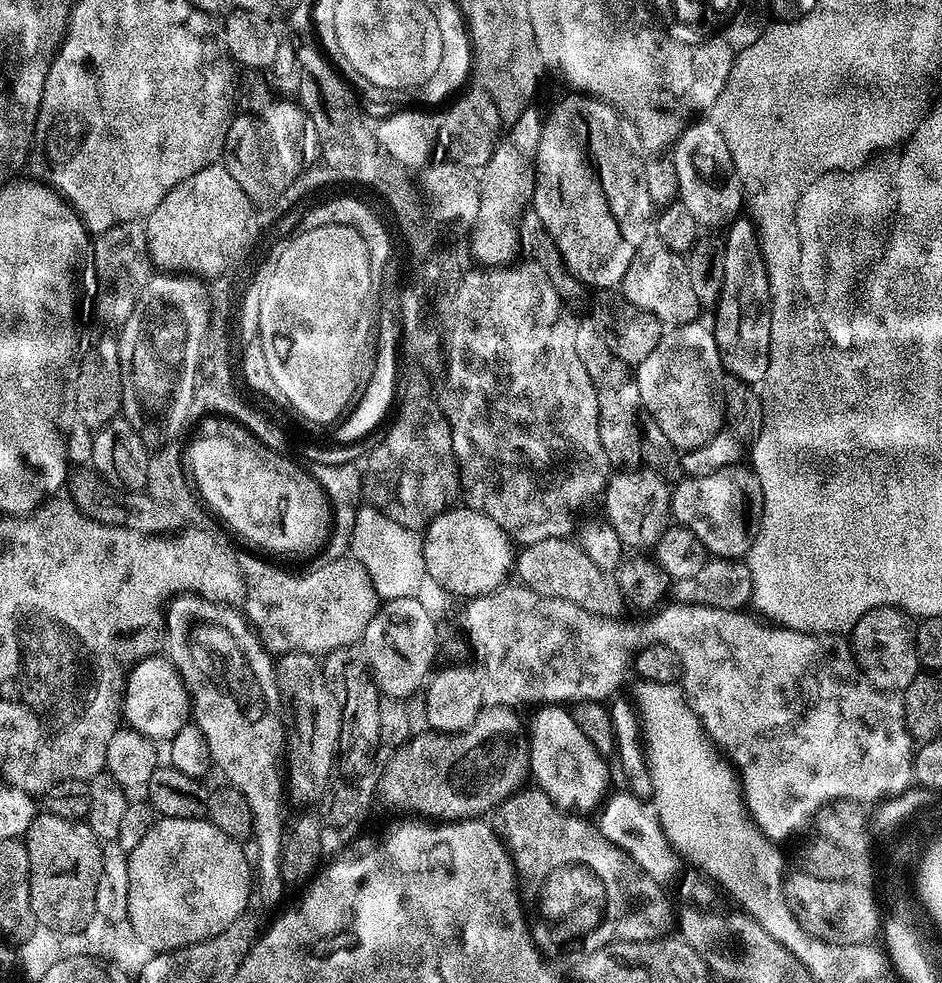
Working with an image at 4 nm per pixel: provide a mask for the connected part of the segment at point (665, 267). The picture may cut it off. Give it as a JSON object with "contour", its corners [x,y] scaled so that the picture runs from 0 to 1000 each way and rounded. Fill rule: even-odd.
{"contour":[[[695,238],[688,239],[686,246],[677,250],[677,258],[673,258],[673,267],[669,267],[660,287],[656,290],[656,297],[673,307],[673,311],[694,319],[706,332],[736,329],[742,322],[739,320],[744,320],[745,317],[732,287],[727,261],[711,254],[711,250],[707,250],[707,246],[703,246]]]}

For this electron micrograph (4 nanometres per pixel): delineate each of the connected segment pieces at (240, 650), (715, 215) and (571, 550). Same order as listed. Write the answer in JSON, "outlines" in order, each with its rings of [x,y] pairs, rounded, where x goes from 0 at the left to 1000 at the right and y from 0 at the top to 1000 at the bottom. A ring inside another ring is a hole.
{"outlines":[[[[196,604],[182,611],[176,621],[176,666],[183,675],[191,683],[191,689],[197,699],[202,709],[202,728],[203,731],[214,743],[219,751],[219,759],[223,759],[226,778],[239,789],[241,797],[245,801],[253,803],[257,812],[261,812],[261,820],[265,820],[268,825],[268,850],[272,855],[272,871],[270,867],[270,887],[274,894],[270,899],[270,920],[273,925],[280,924],[283,920],[289,920],[297,910],[304,906],[304,900],[297,892],[297,870],[300,865],[304,851],[304,837],[301,838],[301,820],[304,818],[304,806],[299,795],[299,766],[304,761],[304,737],[299,731],[297,733],[297,724],[299,728],[299,713],[297,704],[293,698],[293,681],[291,679],[290,668],[280,660],[276,654],[275,648],[268,641],[268,636],[259,630],[256,624],[249,619],[243,619],[241,615],[230,614],[226,610],[215,610],[212,606]]],[[[743,120],[731,126],[719,142],[711,162],[720,177],[721,207],[737,218],[744,233],[769,234],[787,219],[791,211],[790,193],[786,189],[779,161],[775,161],[775,153],[771,150],[771,140],[766,140],[762,128],[755,121],[747,121],[752,120]]],[[[576,548],[574,551],[557,554],[549,563],[546,580],[549,587],[553,588],[551,591],[574,607],[597,608],[598,611],[609,612],[611,616],[632,627],[655,630],[662,625],[662,619],[665,620],[662,605],[650,591],[649,585],[639,581],[620,562],[619,556],[606,548]]]]}

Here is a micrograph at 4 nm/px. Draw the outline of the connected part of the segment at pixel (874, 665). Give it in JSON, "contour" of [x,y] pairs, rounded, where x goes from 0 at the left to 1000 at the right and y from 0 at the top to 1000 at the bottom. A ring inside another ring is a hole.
{"contour":[[[929,619],[915,625],[915,629],[911,629],[911,633],[904,638],[902,644],[902,658],[904,666],[909,668],[909,677],[929,700],[934,700],[944,706],[955,706],[962,698],[966,698],[966,694],[970,694],[978,679],[970,661],[969,642],[969,632],[963,623],[956,623],[954,619]]]}

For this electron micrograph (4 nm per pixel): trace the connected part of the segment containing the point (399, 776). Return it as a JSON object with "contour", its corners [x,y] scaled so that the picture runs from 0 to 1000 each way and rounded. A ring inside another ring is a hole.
{"contour":[[[511,719],[500,738],[489,745],[460,745],[450,743],[447,749],[438,748],[432,755],[424,758],[417,765],[401,799],[402,813],[408,813],[412,822],[421,822],[425,826],[438,826],[438,831],[454,836],[485,836],[517,831],[531,821],[537,812],[557,801],[563,789],[561,776],[561,758],[563,756],[558,737],[552,733],[547,719]]]}

